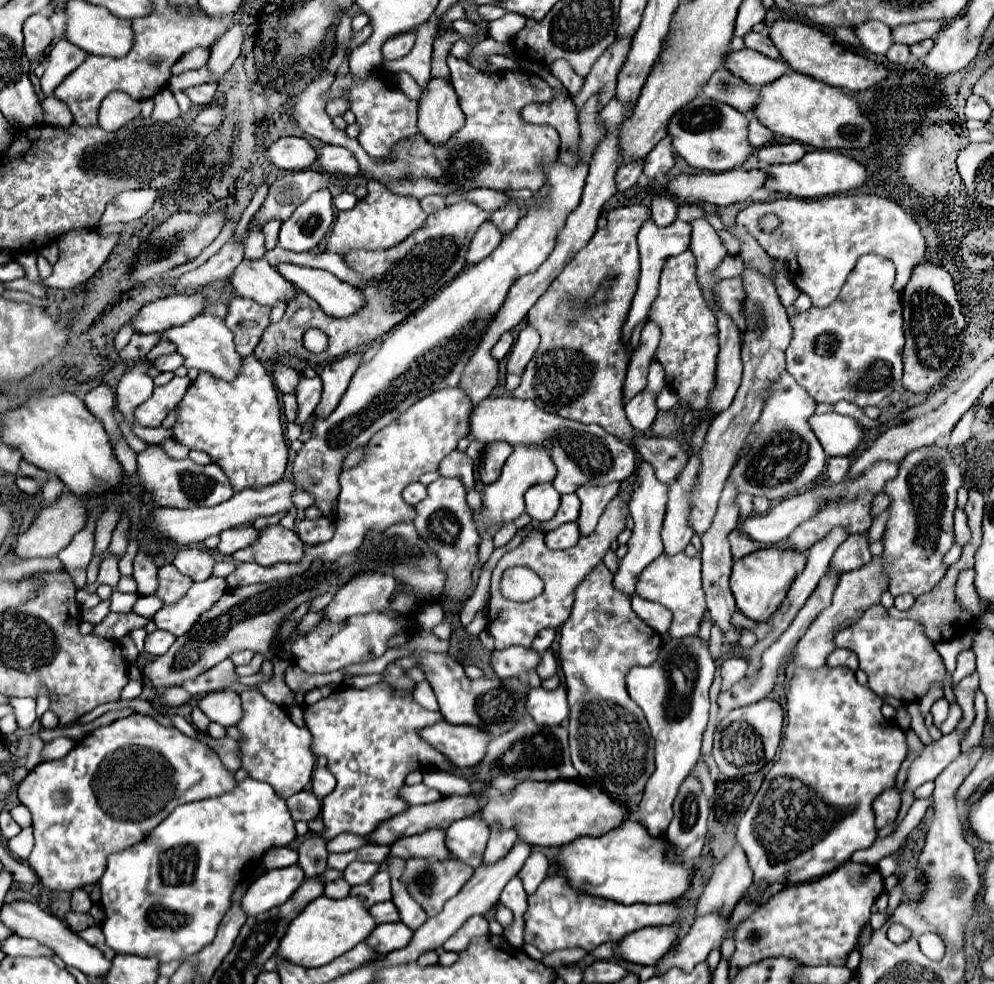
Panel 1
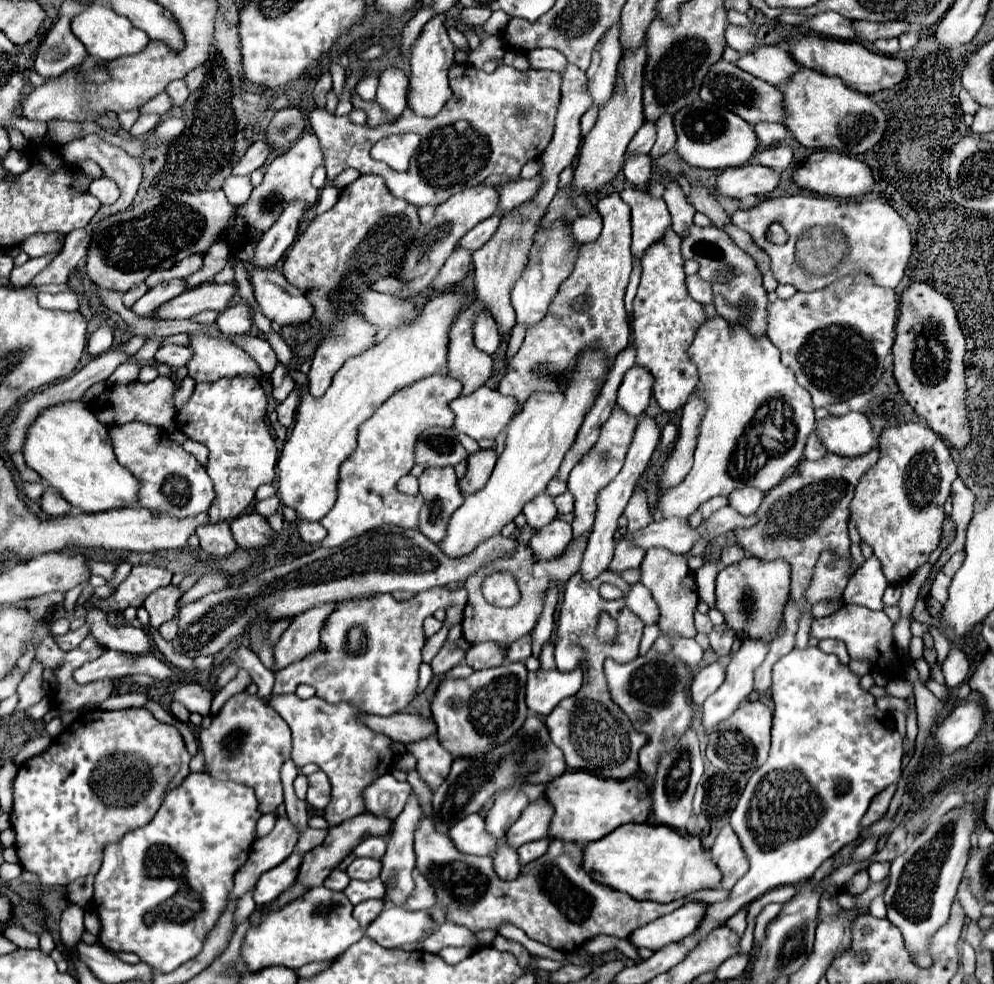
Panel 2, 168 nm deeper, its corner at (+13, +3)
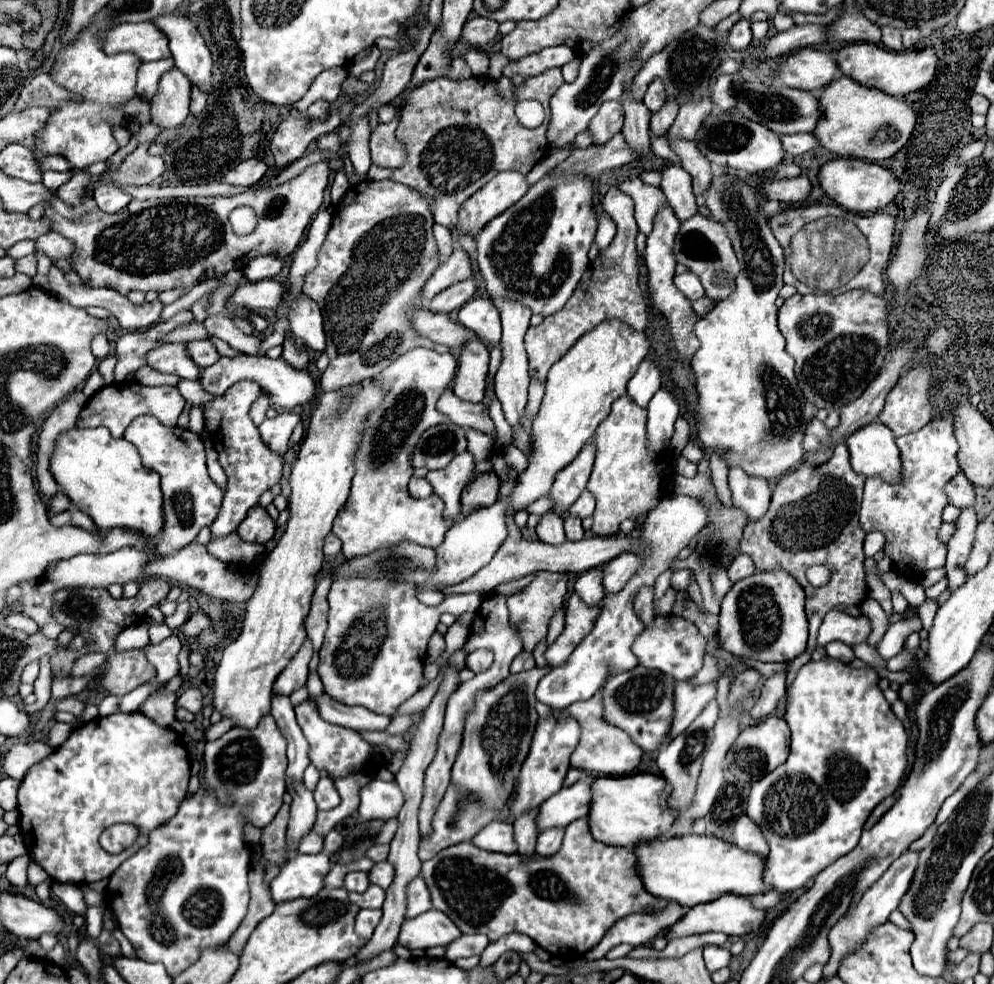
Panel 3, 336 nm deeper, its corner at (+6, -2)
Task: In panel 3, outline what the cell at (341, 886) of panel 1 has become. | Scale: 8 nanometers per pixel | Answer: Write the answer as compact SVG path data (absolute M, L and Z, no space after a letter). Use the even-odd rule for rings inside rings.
M348 872L344 878L344 888L348 892L366 892L368 886L370 886L368 872Z

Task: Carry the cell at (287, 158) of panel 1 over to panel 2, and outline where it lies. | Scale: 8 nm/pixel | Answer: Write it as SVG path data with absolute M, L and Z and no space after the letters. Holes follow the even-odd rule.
M255 141L247 149L247 153L239 161L239 165L235 165L233 175L251 175L255 169L259 169L265 163L265 159L269 157L269 153L271 153L271 147L265 141Z

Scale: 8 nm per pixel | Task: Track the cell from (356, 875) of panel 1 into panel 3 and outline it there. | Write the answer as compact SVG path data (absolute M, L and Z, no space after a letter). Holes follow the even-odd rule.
M386 860L374 864L374 868L370 870L370 882L378 884L384 890L392 884L392 880L394 880L394 866L390 862L386 862Z

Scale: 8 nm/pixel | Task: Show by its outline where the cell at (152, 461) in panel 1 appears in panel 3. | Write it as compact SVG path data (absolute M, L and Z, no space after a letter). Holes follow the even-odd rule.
M138 416L126 428L124 438L132 442L146 468L156 470L162 478L162 492L164 492L164 530L156 538L156 552L166 556L182 546L190 544L202 526L210 526L218 516L222 504L222 490L214 484L206 470L206 452L204 442L198 434L180 428L180 426L164 426L154 416Z

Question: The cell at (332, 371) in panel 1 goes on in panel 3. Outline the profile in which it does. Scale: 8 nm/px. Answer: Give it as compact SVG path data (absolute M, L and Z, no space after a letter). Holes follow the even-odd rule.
M394 180L358 182L334 206L332 226L318 252L318 266L306 274L302 290L308 298L318 302L324 314L324 330L328 340L326 354L330 358L330 366L320 378L320 388L324 392L342 390L354 382L370 380L398 356L416 346L435 348L432 340L422 344L424 336L412 328L410 320L410 310L422 304L422 286L442 262L432 236L432 226L434 216L428 200L418 190Z

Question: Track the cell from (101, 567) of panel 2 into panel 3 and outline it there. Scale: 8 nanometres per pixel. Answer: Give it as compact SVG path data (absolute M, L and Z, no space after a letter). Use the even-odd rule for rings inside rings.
M190 542L190 546L184 546L182 550L176 550L166 558L154 560L146 568L146 572L152 576L158 576L158 578L164 578L164 580L186 584L186 586L196 588L212 598L226 600L226 602L246 602L254 594L256 584L258 584L256 576L244 576L244 574L234 572L230 566L218 562L212 554L208 554L208 550L198 542Z

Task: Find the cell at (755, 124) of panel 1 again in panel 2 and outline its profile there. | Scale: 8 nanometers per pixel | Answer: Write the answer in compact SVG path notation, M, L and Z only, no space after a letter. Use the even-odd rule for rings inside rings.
M759 121L753 125L753 131L759 139L759 145L761 147L769 147L769 145L775 145L783 139L787 139L787 129L781 125L781 123L767 123L767 121Z

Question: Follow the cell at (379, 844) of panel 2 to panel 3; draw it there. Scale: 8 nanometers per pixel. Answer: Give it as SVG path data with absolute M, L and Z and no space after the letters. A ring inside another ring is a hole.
M392 818L390 822L386 822L384 828L382 828L382 832L376 836L376 844L388 844L394 838L396 828L398 828L398 820L396 818Z

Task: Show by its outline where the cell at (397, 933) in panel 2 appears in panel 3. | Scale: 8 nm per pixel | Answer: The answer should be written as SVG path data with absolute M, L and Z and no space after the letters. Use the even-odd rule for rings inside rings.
M428 910L418 918L404 920L398 942L408 950L426 950L432 946L448 946L460 936L462 932L446 914L442 914L440 910Z

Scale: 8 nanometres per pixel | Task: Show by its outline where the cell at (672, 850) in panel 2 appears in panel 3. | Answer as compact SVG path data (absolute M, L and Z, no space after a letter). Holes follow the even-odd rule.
M686 834L682 838L654 840L638 844L636 868L642 878L644 888L658 898L676 900L684 908L692 908L694 904L712 902L722 894L766 894L770 890L764 884L762 874L766 868L766 856L742 850L730 842L724 842L714 836L696 836Z

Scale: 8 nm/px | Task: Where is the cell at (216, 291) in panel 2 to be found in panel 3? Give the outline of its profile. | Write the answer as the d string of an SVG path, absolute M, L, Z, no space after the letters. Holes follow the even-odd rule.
M262 280L254 286L250 286L250 282L242 282L230 296L230 302L236 306L246 306L250 310L258 308L276 310L284 298L284 292L286 286L276 280Z

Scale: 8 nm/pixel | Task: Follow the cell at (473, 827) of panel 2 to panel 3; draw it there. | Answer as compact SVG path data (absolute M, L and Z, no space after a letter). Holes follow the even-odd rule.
M490 822L486 828L482 828L472 842L478 848L486 848L492 852L502 852L502 854L514 854L518 850L516 840L514 840L514 828L512 824L506 822Z

